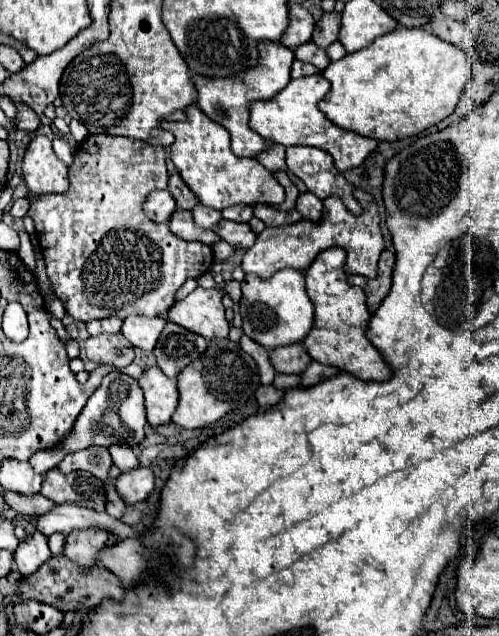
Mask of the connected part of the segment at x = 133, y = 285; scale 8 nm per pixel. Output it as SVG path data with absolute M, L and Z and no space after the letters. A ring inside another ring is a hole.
M99 134L87 136L77 146L75 164L69 170L69 190L63 194L41 196L31 204L29 216L35 220L47 276L69 316L81 322L109 316L127 318L129 314L167 318L183 282L211 270L213 252L209 246L175 238L167 224L157 224L143 212L147 196L154 190L164 189L167 189L167 168L161 146L151 146L135 138Z

